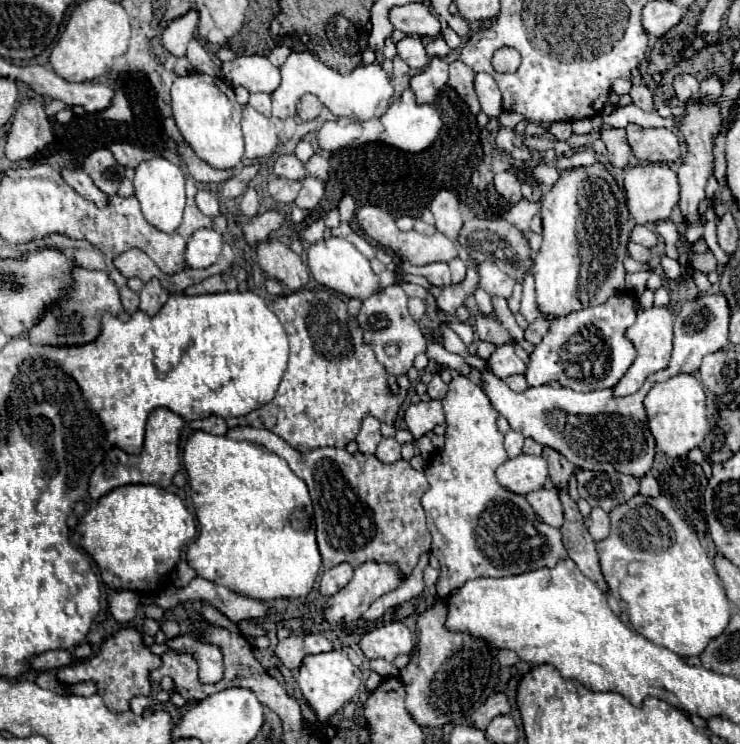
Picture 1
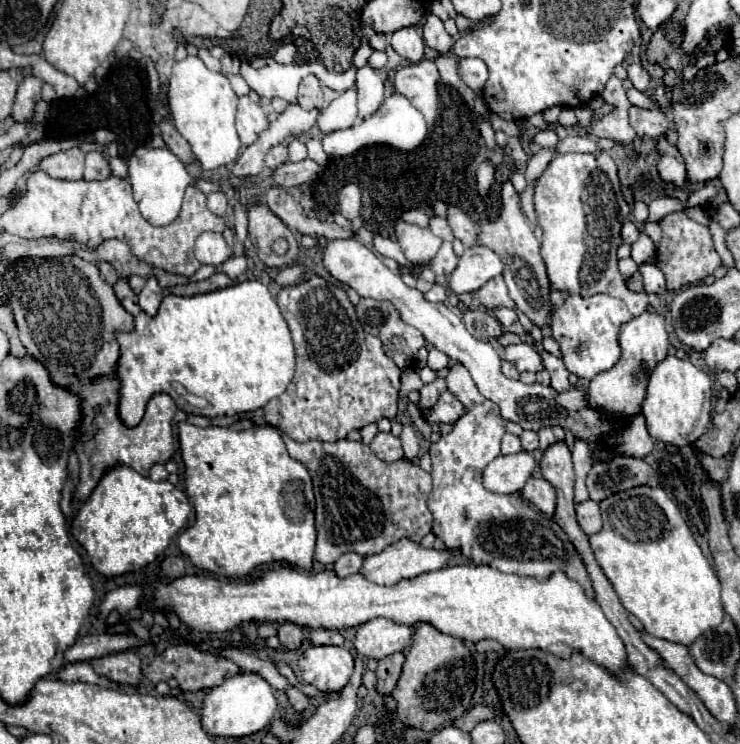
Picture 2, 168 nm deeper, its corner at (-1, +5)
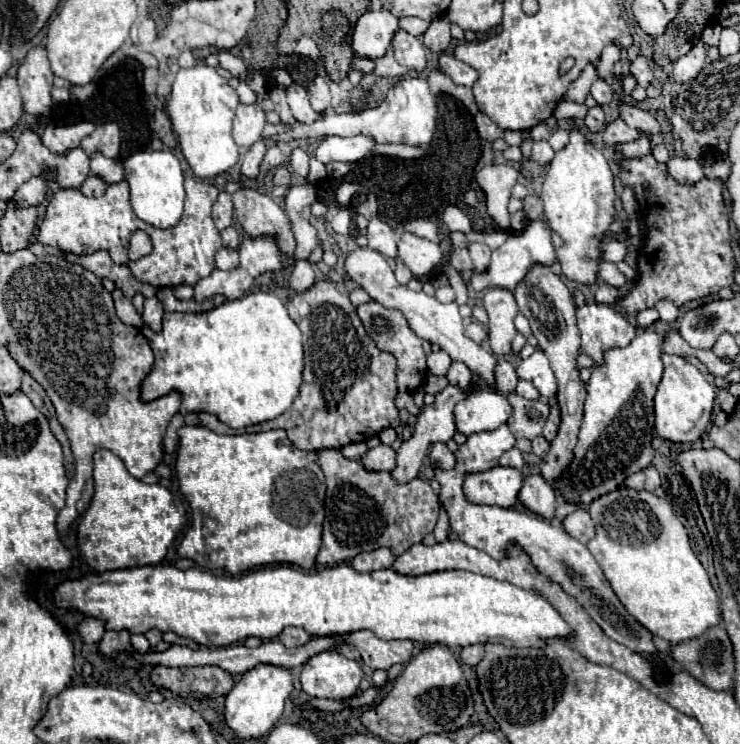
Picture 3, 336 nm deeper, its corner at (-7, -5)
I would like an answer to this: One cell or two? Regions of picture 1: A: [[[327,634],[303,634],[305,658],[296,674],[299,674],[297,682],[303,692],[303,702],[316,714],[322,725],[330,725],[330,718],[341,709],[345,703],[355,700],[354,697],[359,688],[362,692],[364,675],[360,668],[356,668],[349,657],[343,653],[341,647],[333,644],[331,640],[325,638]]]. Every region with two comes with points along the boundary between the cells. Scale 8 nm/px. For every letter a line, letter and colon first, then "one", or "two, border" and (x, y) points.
A: two, border (338, 647), (328, 651), (305, 655)

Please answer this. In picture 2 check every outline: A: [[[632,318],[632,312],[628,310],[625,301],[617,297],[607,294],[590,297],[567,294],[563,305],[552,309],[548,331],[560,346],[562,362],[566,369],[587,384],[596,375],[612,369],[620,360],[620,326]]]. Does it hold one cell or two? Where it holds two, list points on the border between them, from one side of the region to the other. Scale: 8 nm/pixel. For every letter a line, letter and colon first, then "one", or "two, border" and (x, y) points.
A: one

